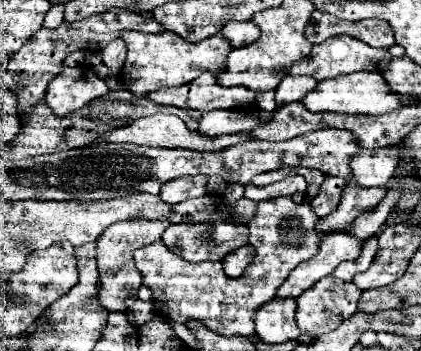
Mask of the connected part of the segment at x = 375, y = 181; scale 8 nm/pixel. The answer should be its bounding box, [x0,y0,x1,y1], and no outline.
[351,145,399,187]

